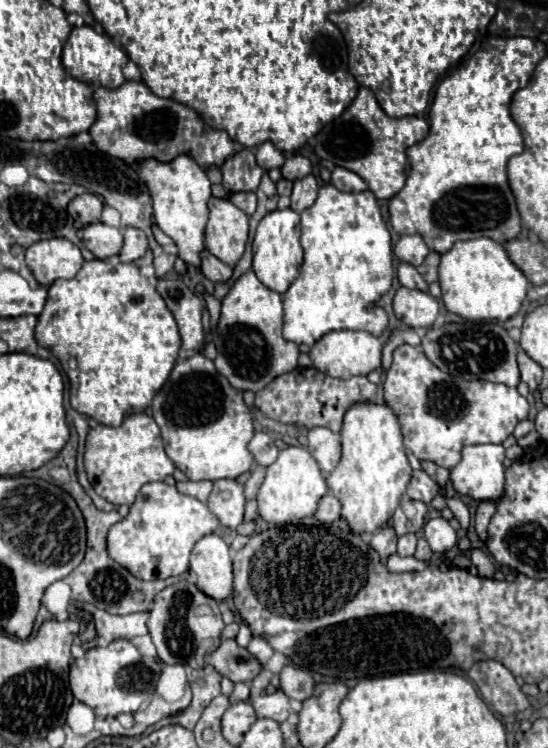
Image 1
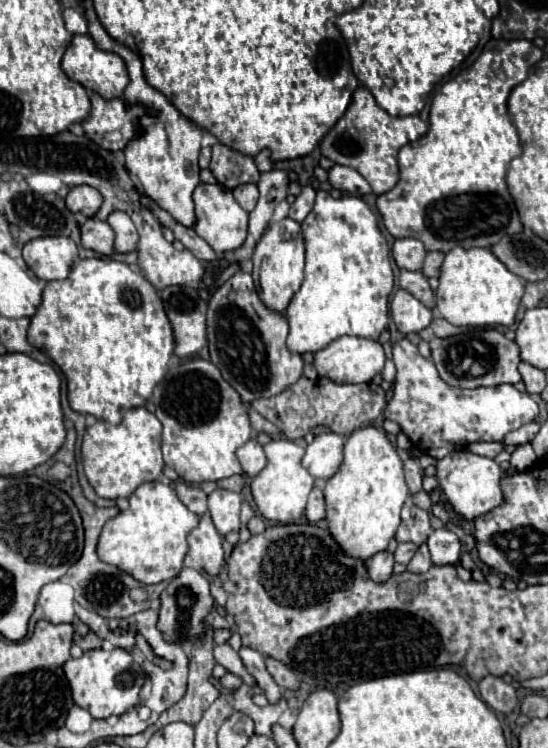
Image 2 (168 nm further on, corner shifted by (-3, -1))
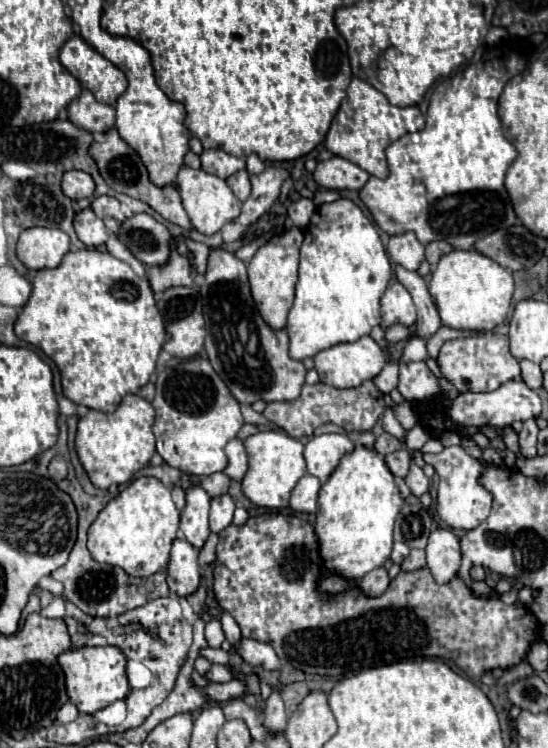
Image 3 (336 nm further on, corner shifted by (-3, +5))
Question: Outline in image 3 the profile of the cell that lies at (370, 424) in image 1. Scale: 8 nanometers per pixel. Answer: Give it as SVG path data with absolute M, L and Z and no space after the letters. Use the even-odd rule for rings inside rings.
M357 444L353 452L341 458L335 472L319 490L319 512L315 520L315 534L325 560L325 576L319 584L323 594L343 592L353 580L359 582L369 570L385 564L393 546L393 522L401 506L403 498L395 476L375 448Z

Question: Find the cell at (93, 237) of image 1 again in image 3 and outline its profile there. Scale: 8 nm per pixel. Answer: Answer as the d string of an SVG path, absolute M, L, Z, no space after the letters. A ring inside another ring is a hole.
M91 208L81 210L81 212L75 216L75 232L77 232L79 240L81 240L85 246L101 246L101 244L105 244L107 238L109 238L109 232L107 232L103 220L97 218Z

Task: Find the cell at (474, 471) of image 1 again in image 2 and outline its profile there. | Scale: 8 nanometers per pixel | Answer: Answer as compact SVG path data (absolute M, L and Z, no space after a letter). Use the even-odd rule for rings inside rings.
M455 450L451 454L447 454L445 458L437 460L435 464L437 468L437 480L439 480L439 488L447 498L447 504L455 510L455 514L459 514L465 520L475 520L481 514L491 512L495 506L501 504L503 496L501 496L501 468L495 460L485 458L485 456L477 456L471 454L467 450Z

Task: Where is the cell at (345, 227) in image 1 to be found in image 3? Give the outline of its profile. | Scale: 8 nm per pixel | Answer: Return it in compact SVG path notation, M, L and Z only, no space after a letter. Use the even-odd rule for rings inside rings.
M339 198L335 202L325 202L317 206L311 216L311 224L303 230L305 240L301 246L301 262L299 262L299 282L295 292L295 302L289 310L287 334L289 334L289 356L295 360L303 360L307 356L315 356L317 352L335 346L339 342L355 342L361 336L367 336L375 326L381 324L381 308L379 300L391 278L391 264L385 254L383 242L373 226L373 222L363 214L363 210L347 200Z

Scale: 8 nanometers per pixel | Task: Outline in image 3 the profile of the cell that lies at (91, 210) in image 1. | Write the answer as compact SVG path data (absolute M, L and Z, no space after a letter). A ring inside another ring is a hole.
M69 170L63 174L63 194L69 196L71 200L83 200L83 198L91 198L95 192L95 182L87 172L79 172L79 170Z

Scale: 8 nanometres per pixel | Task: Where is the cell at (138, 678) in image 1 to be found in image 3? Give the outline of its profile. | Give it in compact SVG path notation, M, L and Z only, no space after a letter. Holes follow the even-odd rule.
M97 646L97 648L77 648L77 650L67 650L59 656L59 664L65 672L65 682L67 682L67 694L69 700L79 708L83 714L93 714L115 700L125 700L129 694L129 680L127 680L127 660L123 652L115 646Z

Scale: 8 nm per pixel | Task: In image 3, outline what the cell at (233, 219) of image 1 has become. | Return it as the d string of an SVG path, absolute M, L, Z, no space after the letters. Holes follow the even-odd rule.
M183 166L179 176L177 176L177 184L179 184L177 190L181 194L183 208L187 210L193 228L199 230L201 234L211 236L211 234L219 232L223 228L223 224L233 222L239 216L239 212L241 212L241 202L235 198L235 194L227 186L227 182L217 178L217 176L213 176L213 174Z

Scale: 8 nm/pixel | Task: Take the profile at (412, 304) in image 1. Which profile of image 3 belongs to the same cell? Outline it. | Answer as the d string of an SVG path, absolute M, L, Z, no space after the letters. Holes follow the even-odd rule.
M399 282L389 286L381 298L381 312L383 312L383 328L389 328L393 324L405 324L413 326L417 322L417 308L411 300L411 294L407 288Z

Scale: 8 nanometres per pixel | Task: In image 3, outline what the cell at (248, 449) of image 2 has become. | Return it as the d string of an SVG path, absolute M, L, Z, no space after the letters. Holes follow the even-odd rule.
M233 438L227 446L225 446L225 454L229 458L229 466L223 470L229 478L233 480L241 480L247 472L247 464L249 464L249 456L247 456L247 450L245 450L245 444L243 440L239 438Z

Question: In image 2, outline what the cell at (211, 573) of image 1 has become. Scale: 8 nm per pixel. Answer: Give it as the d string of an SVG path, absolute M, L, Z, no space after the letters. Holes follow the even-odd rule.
M203 514L199 518L199 524L187 536L187 544L189 544L187 556L191 564L201 566L203 572L209 576L221 574L225 554L221 546L221 536L215 530L209 514Z

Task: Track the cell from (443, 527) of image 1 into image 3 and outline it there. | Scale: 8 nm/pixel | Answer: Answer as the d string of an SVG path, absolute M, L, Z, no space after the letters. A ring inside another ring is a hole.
M447 528L433 530L425 550L427 550L427 566L437 584L445 584L457 576L461 564L461 548L459 538L451 530Z

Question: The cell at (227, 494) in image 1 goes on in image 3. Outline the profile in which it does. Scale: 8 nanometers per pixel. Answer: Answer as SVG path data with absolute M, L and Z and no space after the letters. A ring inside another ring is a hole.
M229 494L211 498L211 512L209 512L209 526L211 532L221 532L233 522L233 512L235 512L235 502Z

